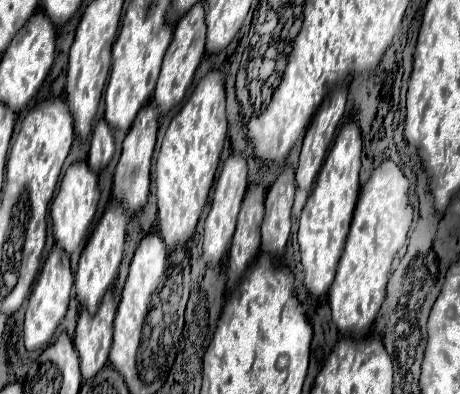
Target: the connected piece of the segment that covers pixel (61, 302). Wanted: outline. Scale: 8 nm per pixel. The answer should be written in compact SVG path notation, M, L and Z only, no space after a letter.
M53 246L49 258L43 264L43 270L37 276L35 288L29 296L27 302L27 310L25 310L25 330L23 330L23 340L25 340L25 348L27 350L39 350L45 348L59 322L63 320L65 312L69 306L69 298L71 298L71 288L73 288L73 274L71 274L71 266L69 266L69 254L63 252L61 248Z

